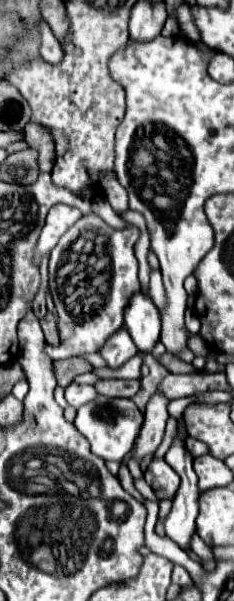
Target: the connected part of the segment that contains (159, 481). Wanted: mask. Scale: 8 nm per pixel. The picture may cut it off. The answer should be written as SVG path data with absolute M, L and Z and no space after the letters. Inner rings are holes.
M154 458L150 462L144 478L150 484L150 488L154 490L158 500L164 500L164 498L172 500L178 486L180 486L180 476L162 458L158 458L158 460Z

